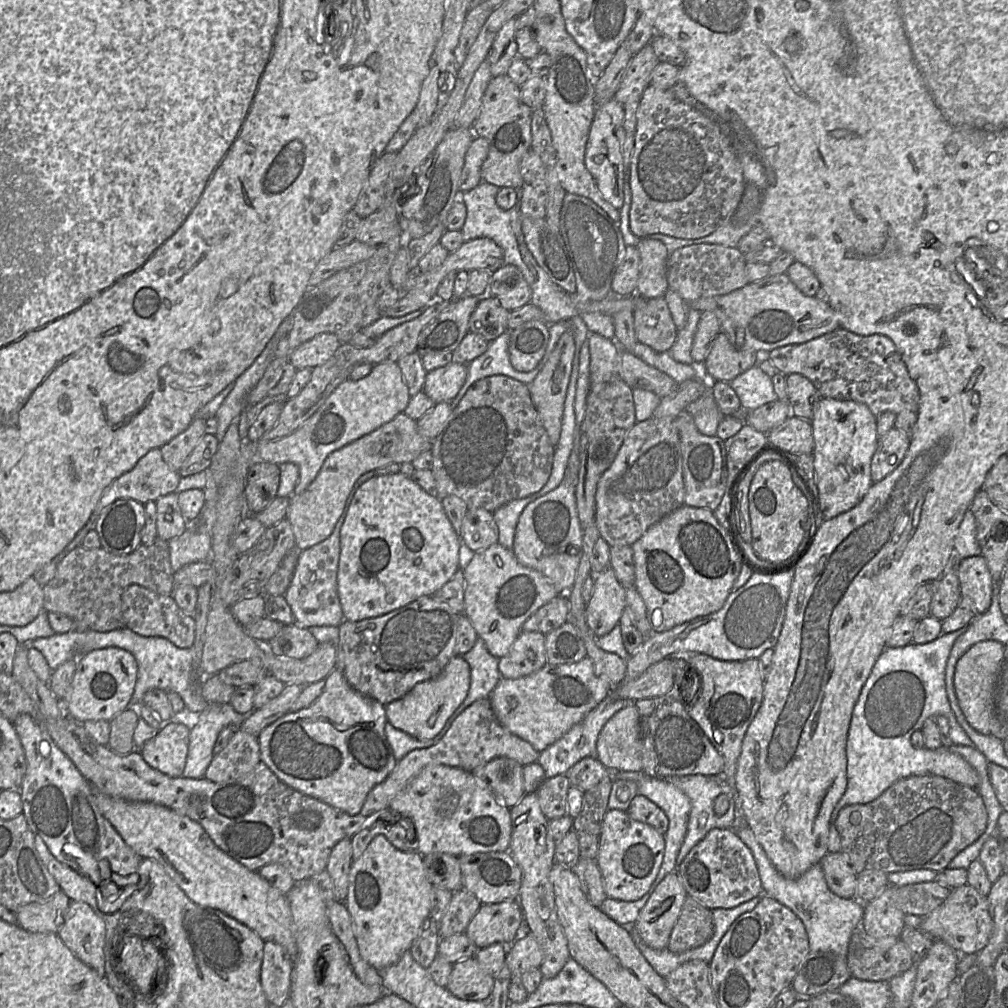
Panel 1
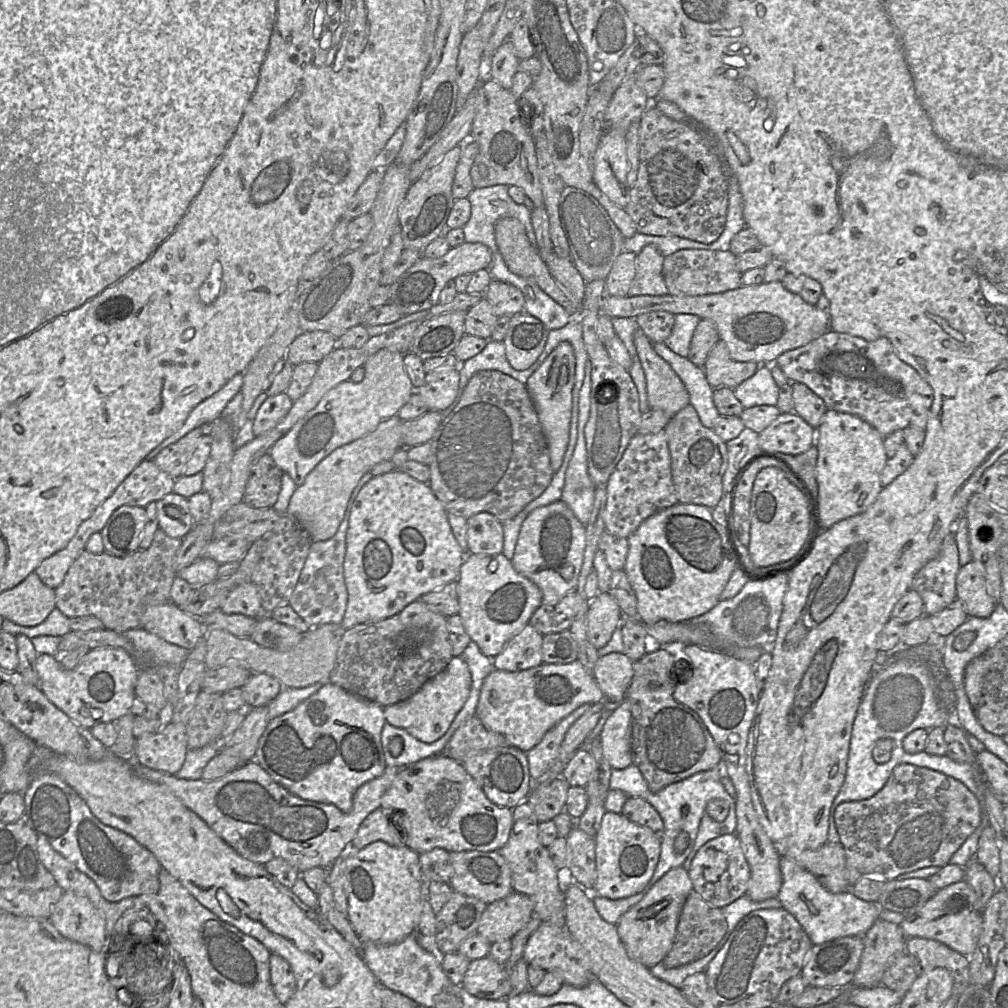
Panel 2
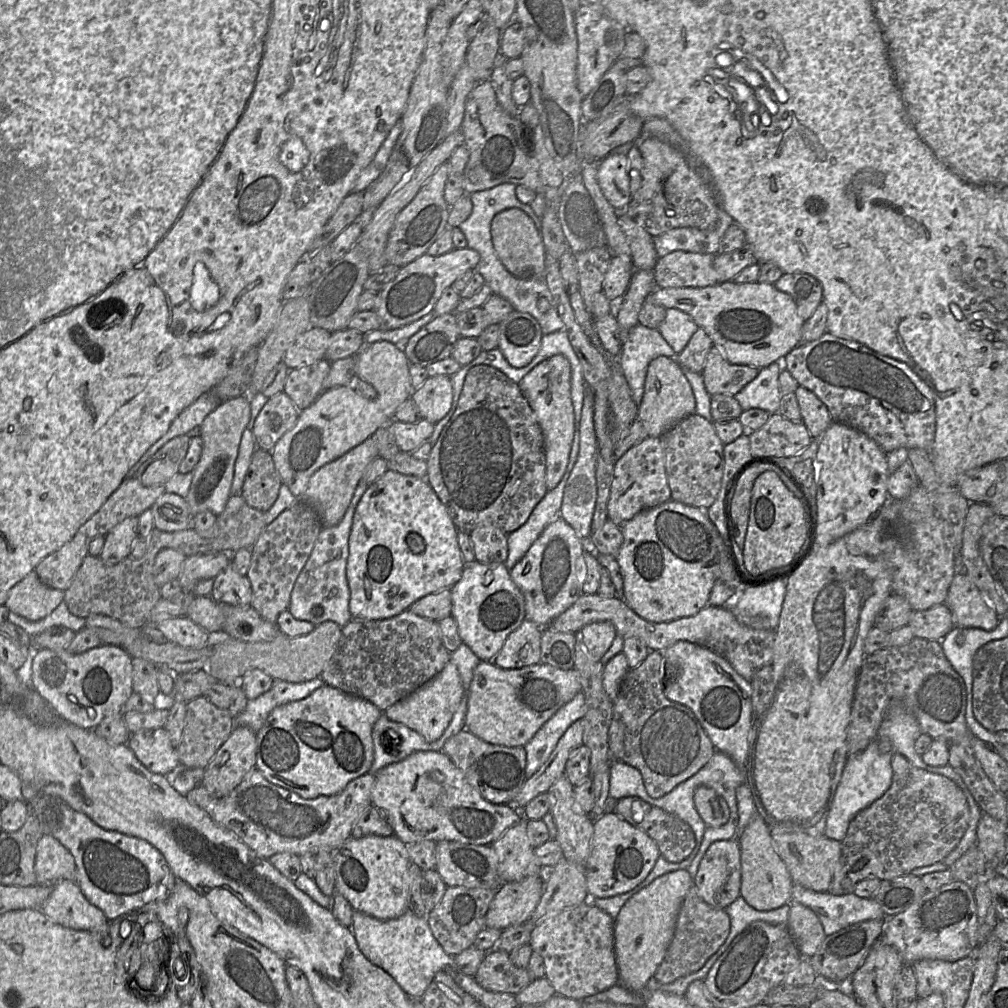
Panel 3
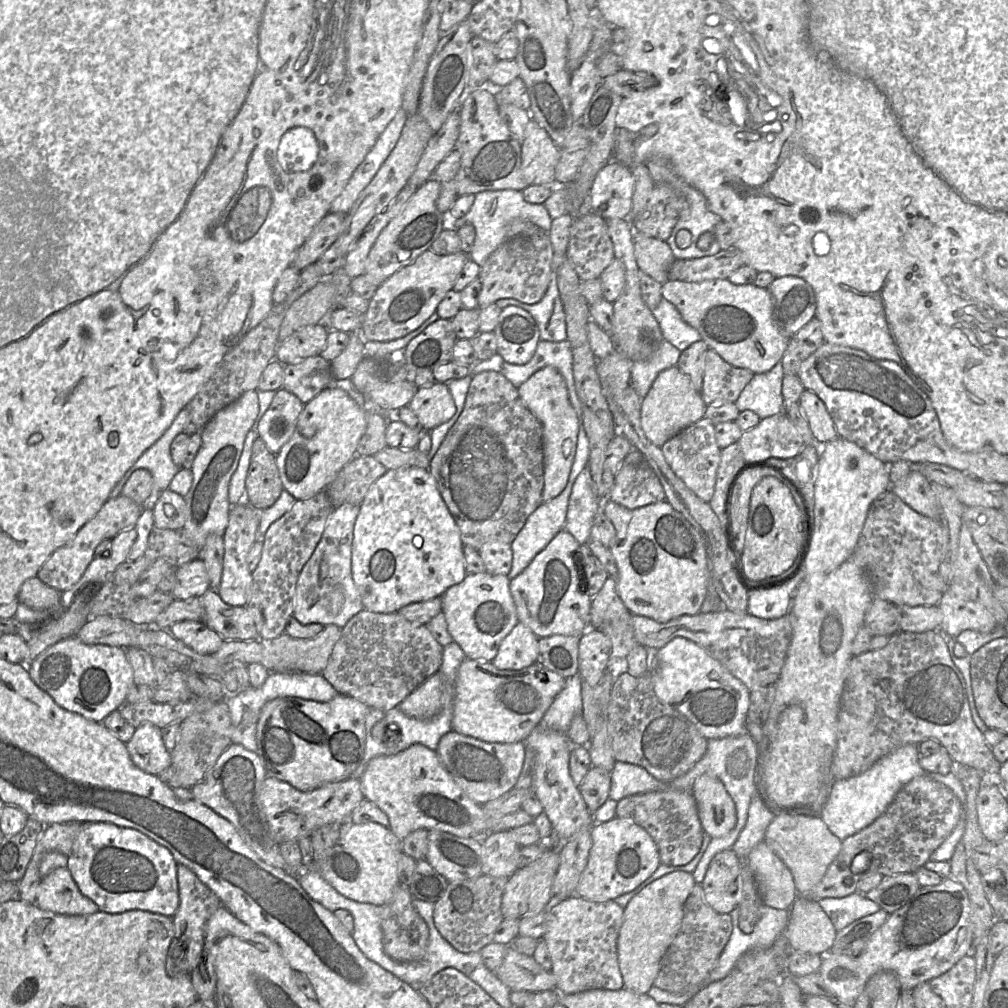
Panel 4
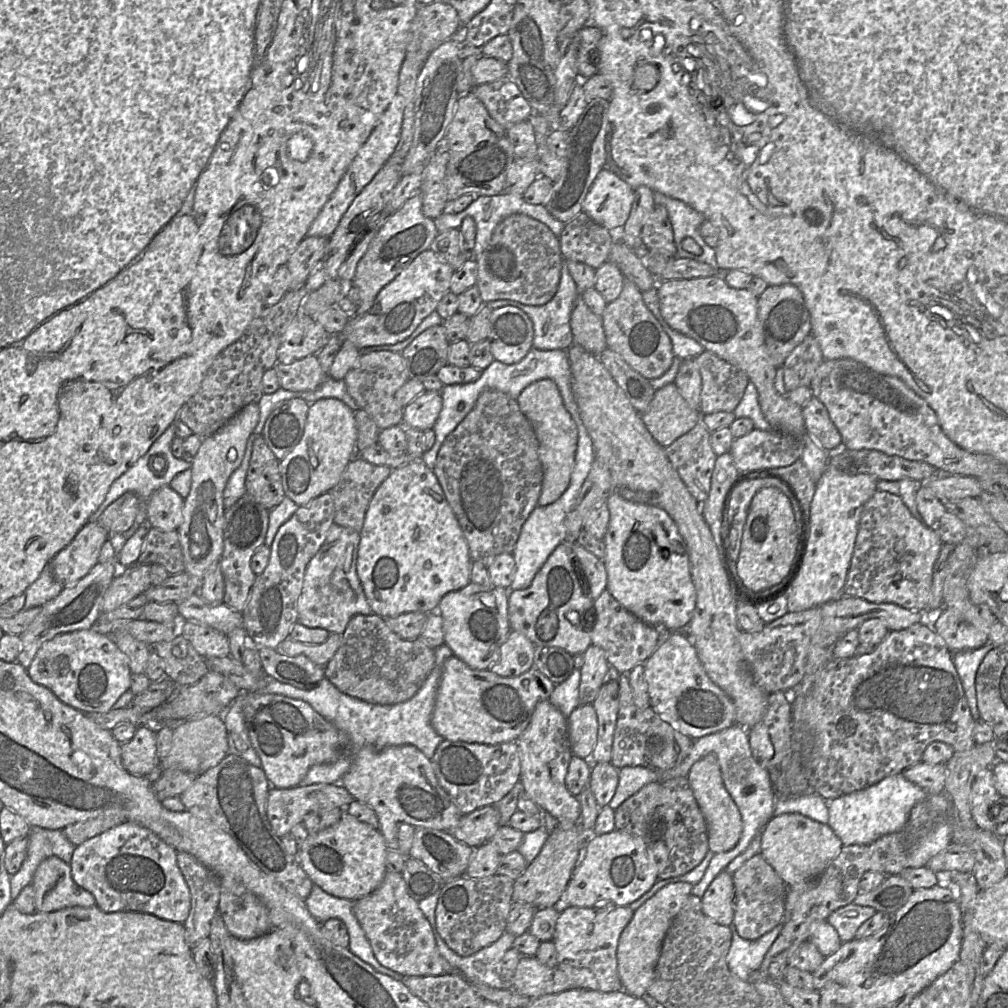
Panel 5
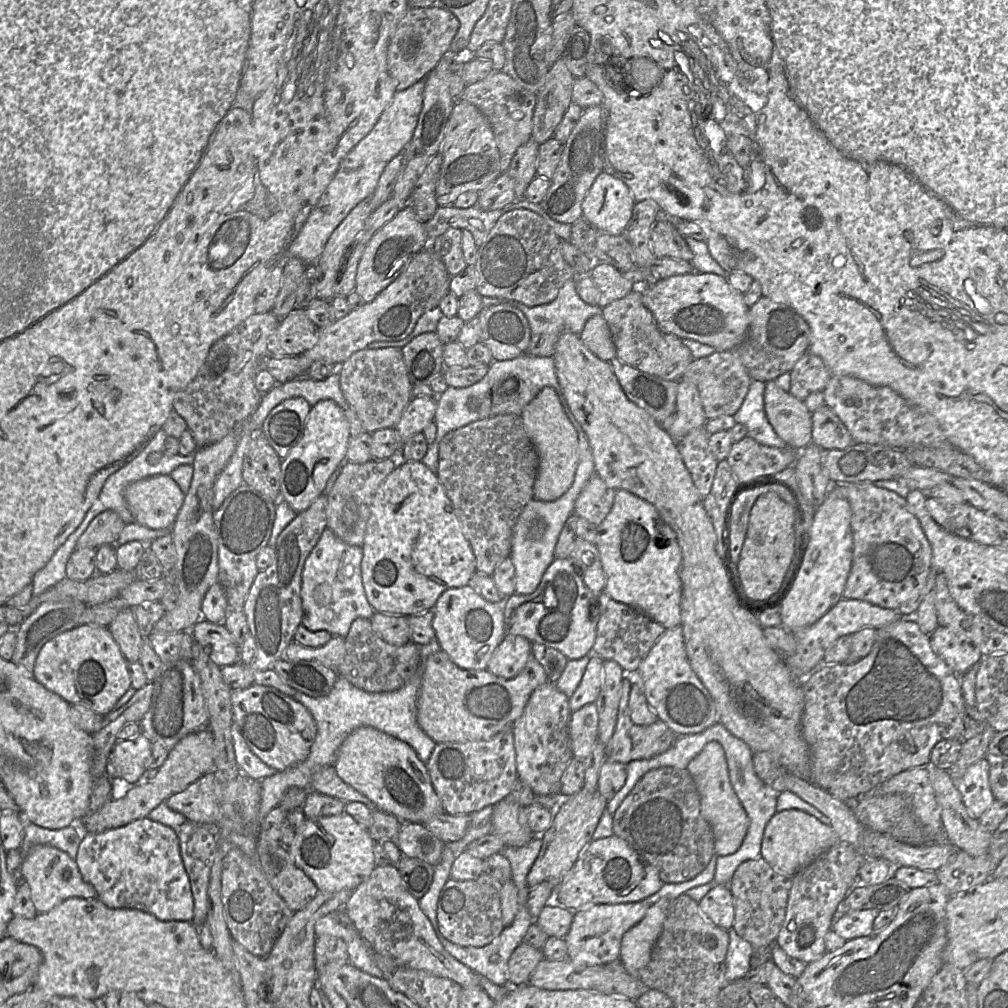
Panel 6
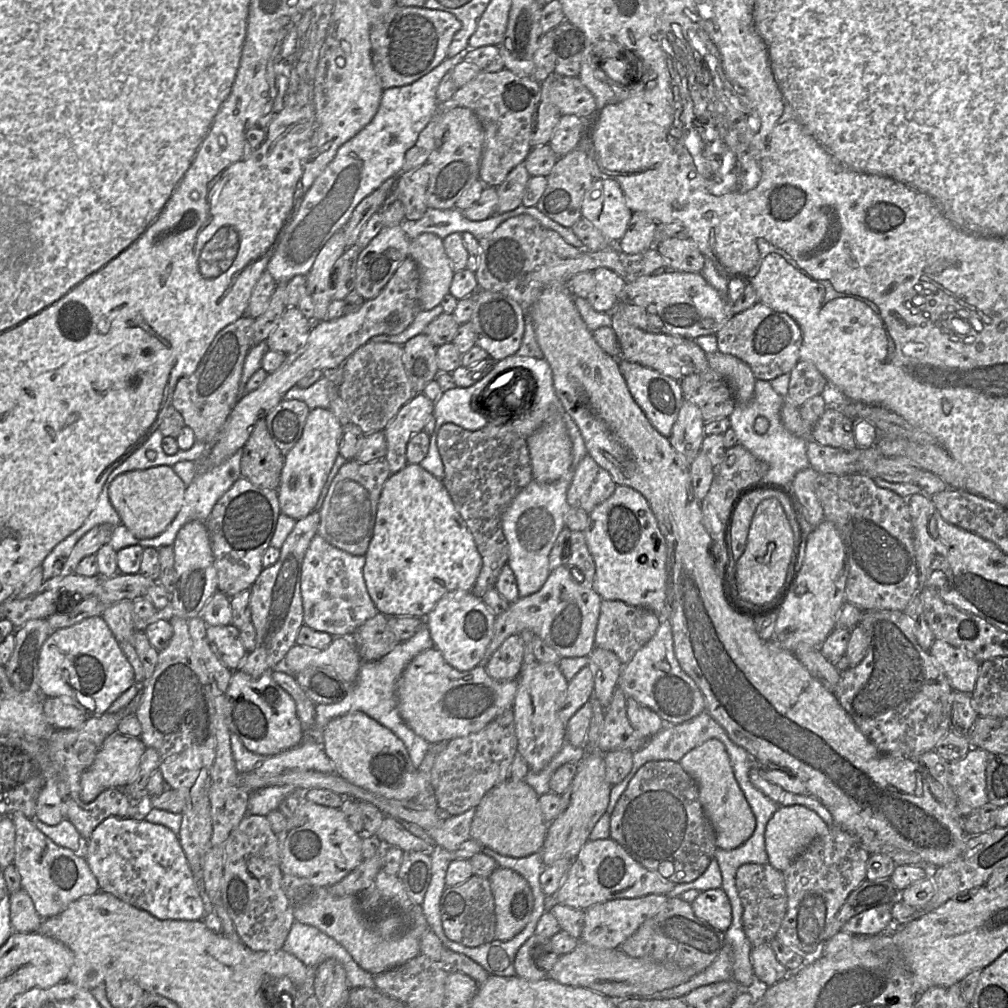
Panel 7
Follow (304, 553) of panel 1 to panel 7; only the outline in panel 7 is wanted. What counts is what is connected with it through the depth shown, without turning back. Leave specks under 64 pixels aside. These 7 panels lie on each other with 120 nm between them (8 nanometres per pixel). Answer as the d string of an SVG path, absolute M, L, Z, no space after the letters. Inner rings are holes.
M318 533L306 551L301 572L303 622L316 631L332 636L352 637L378 610L364 581L365 555L352 555L328 543Z

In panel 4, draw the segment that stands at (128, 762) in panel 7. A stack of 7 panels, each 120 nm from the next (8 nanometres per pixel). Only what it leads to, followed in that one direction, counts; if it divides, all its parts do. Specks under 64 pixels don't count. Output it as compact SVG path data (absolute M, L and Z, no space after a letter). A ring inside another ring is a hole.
M155 725L137 727L126 747L132 762L144 772L158 775L171 765L171 752L165 747L161 728Z

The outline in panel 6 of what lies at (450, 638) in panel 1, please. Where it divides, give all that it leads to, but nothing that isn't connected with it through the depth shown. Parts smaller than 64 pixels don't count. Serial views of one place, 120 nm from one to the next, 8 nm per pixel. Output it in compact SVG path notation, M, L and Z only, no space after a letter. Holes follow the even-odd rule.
M356 618L345 637L346 654L335 670L339 677L348 680L355 687L371 693L392 692L404 686L420 666L420 646L408 642L395 646L383 640L372 628L370 619Z

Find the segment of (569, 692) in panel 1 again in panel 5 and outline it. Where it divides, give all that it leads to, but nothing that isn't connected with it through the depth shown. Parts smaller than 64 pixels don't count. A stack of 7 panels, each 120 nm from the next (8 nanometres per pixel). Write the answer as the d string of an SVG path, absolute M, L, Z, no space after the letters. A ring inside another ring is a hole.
M455 655L443 665L431 725L449 741L496 745L516 742L527 728L538 702L549 699L555 688L534 665L516 677L501 677L486 670L476 670Z

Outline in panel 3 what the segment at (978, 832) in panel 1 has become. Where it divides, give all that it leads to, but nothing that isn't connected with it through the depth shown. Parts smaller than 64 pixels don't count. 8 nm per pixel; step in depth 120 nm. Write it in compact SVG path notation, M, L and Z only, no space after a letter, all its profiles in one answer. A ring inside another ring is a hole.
M896 754L891 761L891 767L893 770L892 783L889 789L877 800L871 803L865 809L859 811L855 817L850 821L846 835L841 841L841 855L837 863L832 882L828 889L828 892L833 895L844 895L854 892L856 884L867 878L876 877L880 880L889 880L898 876L909 874L913 869L924 866L929 866L937 862L943 861L943 859L956 847L964 835L969 821L969 807L966 797L961 788L951 779L941 774L929 772L925 769L914 766L907 758L902 755ZM864 860L865 865L863 868L857 871L853 871L852 867L859 861Z

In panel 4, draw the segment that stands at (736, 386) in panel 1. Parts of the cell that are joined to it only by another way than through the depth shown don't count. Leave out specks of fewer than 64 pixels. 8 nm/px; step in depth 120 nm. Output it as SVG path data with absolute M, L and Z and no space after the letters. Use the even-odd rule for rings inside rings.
M781 361L767 372L754 374L735 401L738 410L754 411L760 419L784 412L785 401L782 396L784 375Z

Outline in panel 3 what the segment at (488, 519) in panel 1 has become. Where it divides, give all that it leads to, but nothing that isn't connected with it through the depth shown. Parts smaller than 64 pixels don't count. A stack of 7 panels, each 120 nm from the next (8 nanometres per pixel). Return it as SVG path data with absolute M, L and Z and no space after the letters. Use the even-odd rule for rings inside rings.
M482 526L469 533L473 545L475 560L490 564L505 562L508 556L507 535L495 526Z

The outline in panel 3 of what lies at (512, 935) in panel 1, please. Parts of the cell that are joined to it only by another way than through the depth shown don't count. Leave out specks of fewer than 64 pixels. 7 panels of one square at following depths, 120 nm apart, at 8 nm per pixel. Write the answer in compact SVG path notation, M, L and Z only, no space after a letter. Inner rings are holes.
M545 875L502 882L489 904L485 927L505 930L526 923L541 898Z

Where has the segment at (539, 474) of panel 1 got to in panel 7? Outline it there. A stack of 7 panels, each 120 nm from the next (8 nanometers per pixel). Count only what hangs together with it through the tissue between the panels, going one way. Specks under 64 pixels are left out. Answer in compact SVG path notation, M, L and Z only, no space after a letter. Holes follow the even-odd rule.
M445 423L441 426L441 428L438 431L437 434L437 447L444 465L444 477L443 477L443 484L448 491L454 505L456 506L457 511L463 518L464 522L466 523L468 529L470 530L477 550L482 558L482 567L479 573L479 576L476 580L475 585L473 586L471 592L475 594L476 596L482 598L482 596L490 589L495 588L495 584L497 582L497 579L499 577L499 574L502 570L502 568L508 563L508 557L509 557L509 547L507 540L505 538L503 529L502 529L502 516L508 506L511 504L513 499L516 497L516 495L525 488L532 480L532 465L531 465L531 459L529 454L529 449L526 443L526 438L523 438L520 436L510 424L502 424L502 425L493 425L488 424L482 429L476 430L476 431L468 431L463 428L461 428L458 425L455 425L453 423Z

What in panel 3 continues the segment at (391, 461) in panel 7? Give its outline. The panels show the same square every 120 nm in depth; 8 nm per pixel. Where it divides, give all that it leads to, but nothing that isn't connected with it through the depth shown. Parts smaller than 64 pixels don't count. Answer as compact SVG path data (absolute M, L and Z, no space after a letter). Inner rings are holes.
M451 376L428 377L418 389L413 390L411 399L423 419L436 424L449 412L453 401Z

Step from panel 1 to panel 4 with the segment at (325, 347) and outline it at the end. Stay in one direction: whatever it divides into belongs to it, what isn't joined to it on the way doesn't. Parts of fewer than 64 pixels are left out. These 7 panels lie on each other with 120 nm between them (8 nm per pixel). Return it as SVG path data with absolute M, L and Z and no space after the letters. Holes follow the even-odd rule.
M325 323L298 329L279 343L275 359L286 366L320 355L326 347L329 331Z

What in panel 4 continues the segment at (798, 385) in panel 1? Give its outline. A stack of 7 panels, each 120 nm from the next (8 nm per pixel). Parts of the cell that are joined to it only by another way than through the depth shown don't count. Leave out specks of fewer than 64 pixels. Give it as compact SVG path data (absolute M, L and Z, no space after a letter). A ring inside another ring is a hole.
M805 389L800 396L799 404L813 433L815 443L823 446L838 437L824 402L813 391Z

